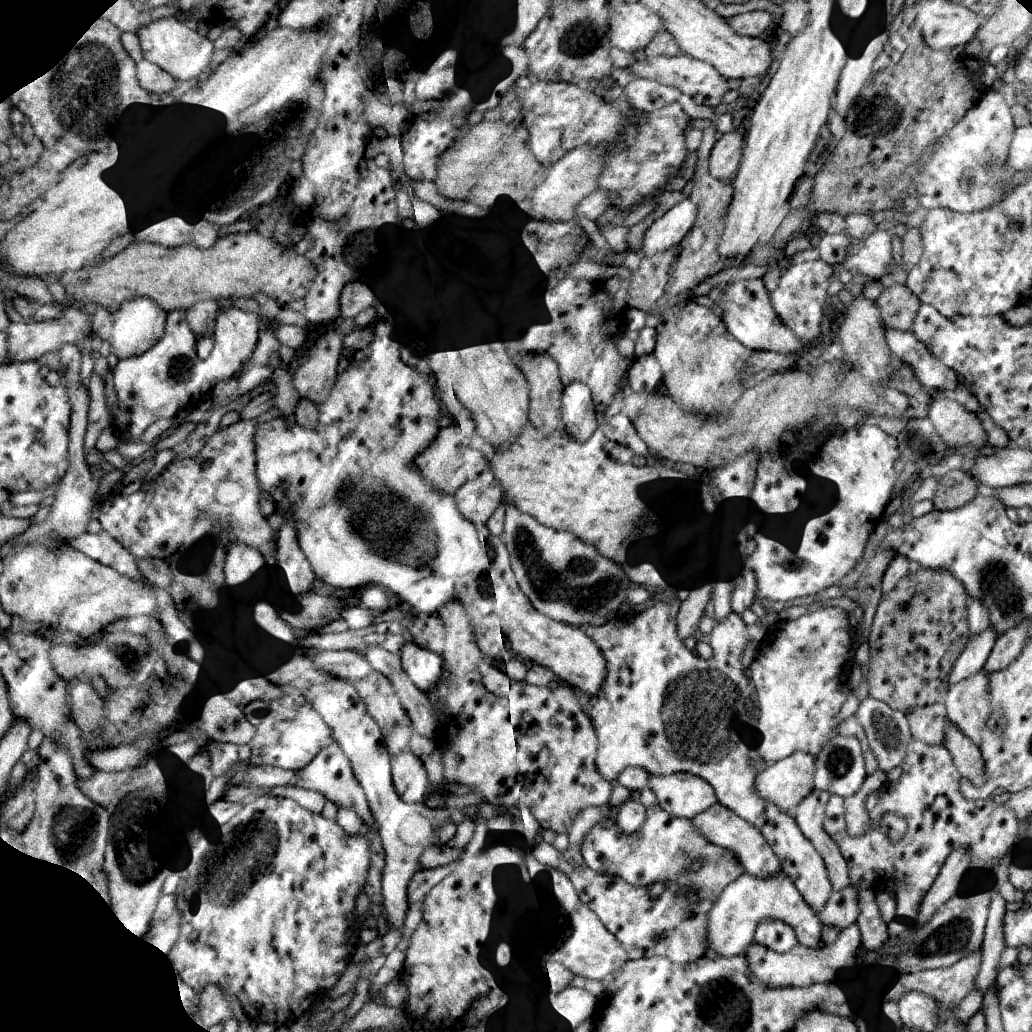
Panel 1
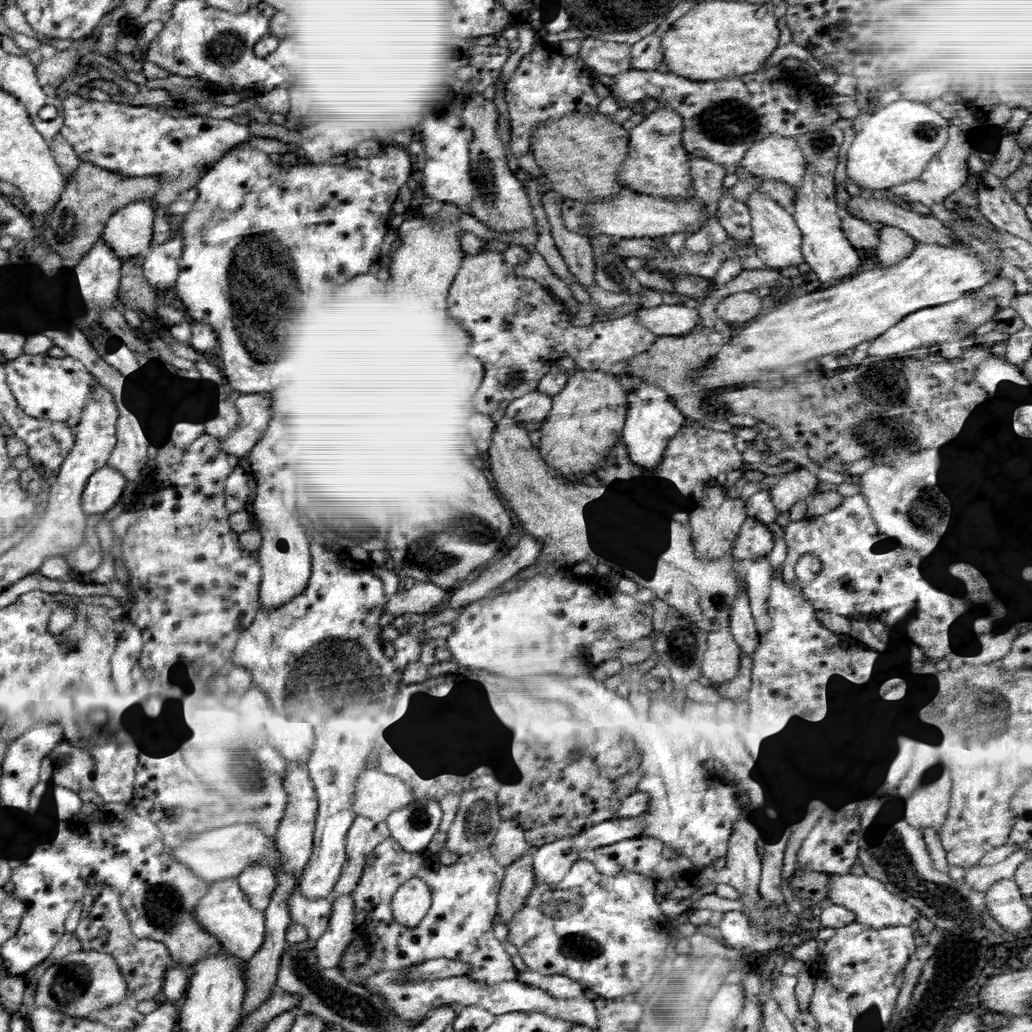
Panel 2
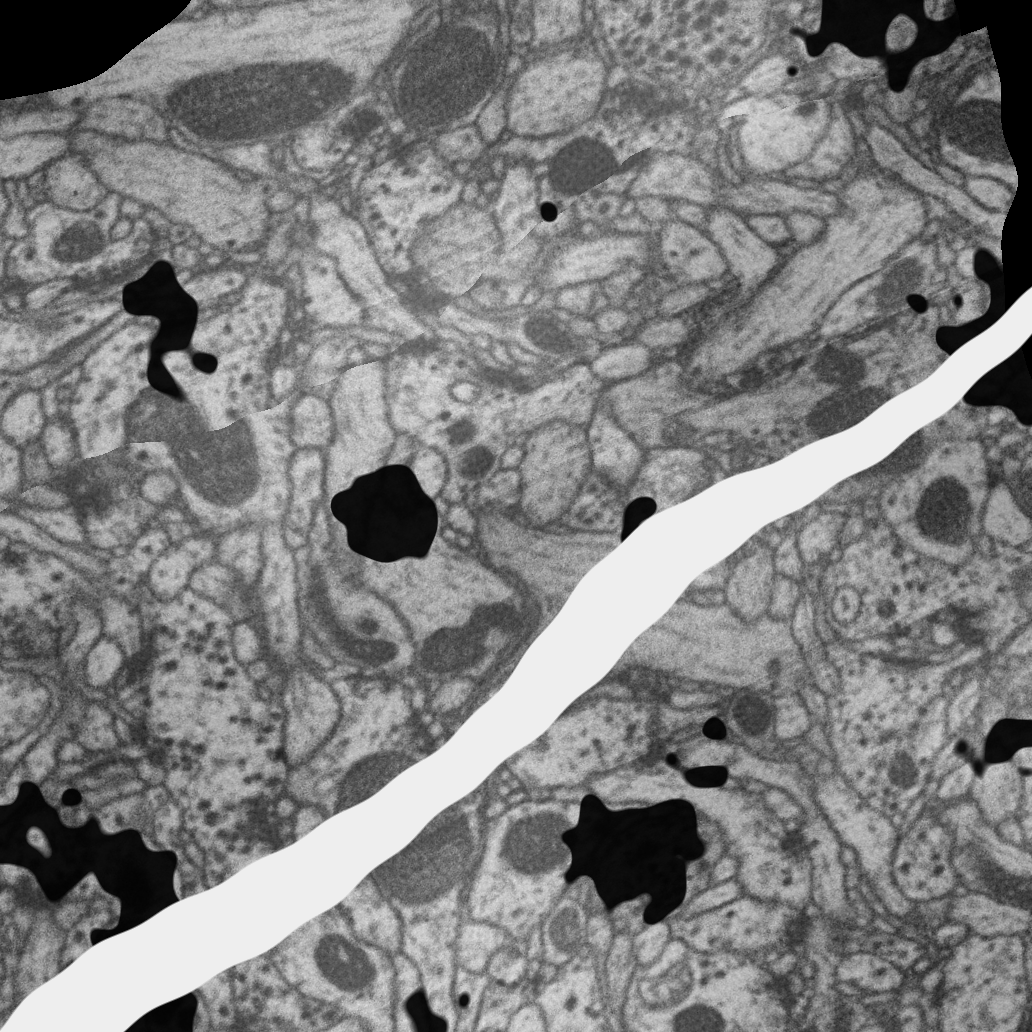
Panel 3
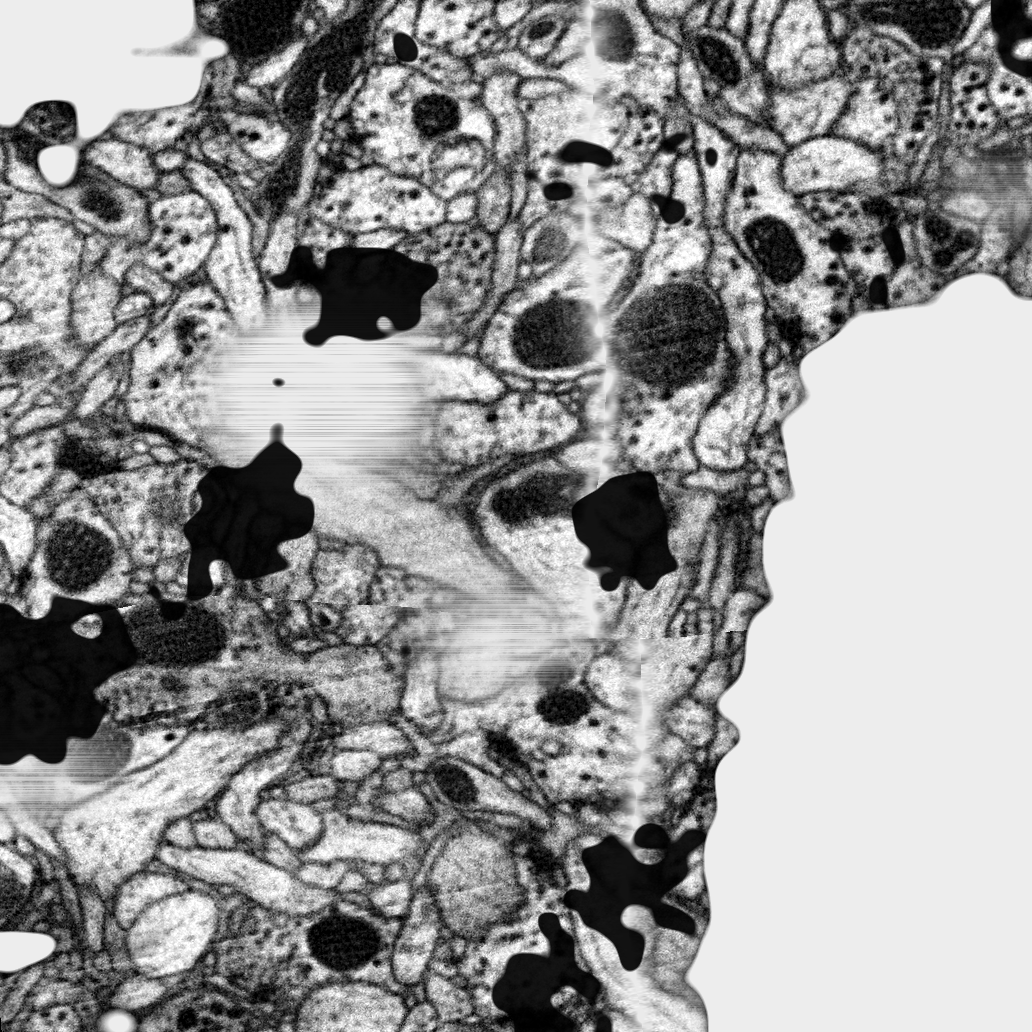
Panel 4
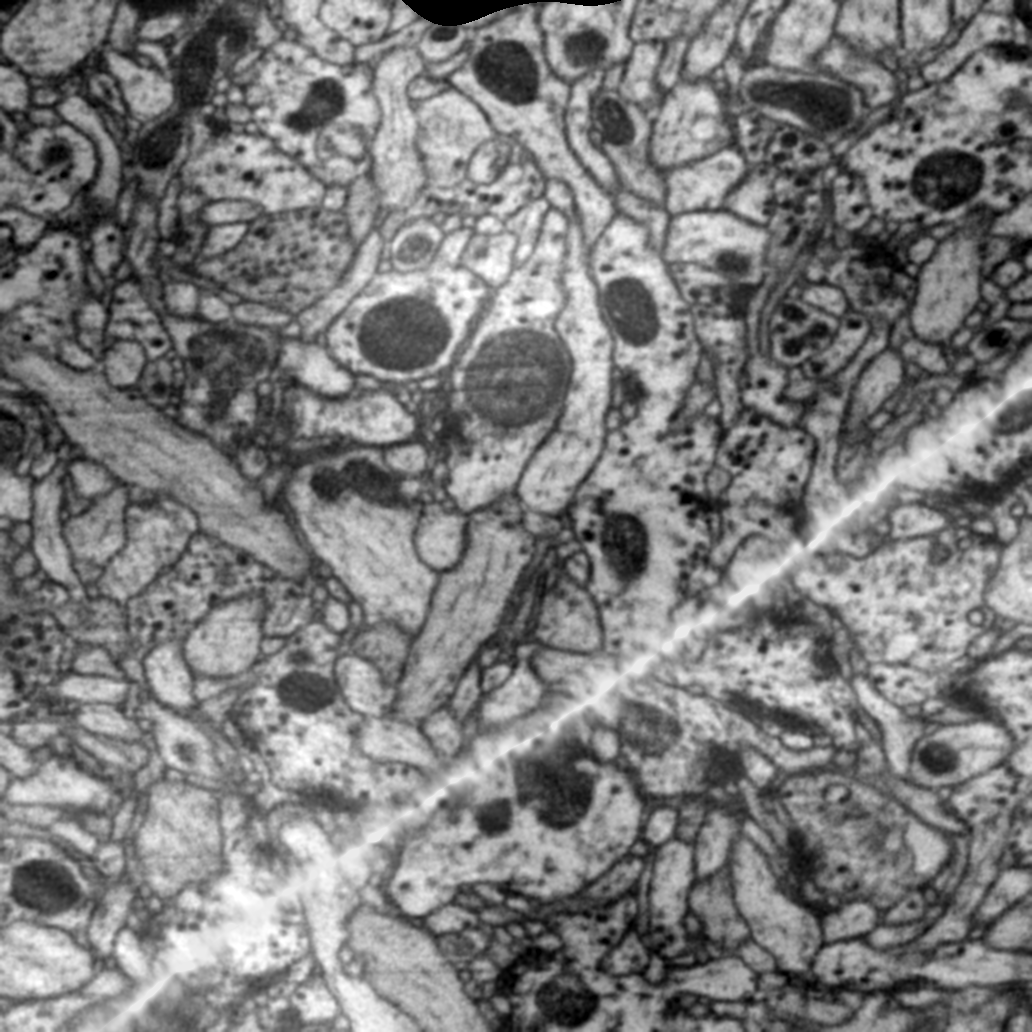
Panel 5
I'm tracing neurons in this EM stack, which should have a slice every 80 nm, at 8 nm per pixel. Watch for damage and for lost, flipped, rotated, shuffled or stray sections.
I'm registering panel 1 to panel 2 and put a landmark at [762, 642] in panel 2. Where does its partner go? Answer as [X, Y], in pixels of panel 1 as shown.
[974, 380]

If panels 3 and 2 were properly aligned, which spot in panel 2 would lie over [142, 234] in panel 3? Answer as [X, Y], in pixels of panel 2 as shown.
[287, 57]

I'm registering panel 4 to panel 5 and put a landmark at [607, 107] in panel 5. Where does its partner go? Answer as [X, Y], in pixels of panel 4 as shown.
[714, 53]

